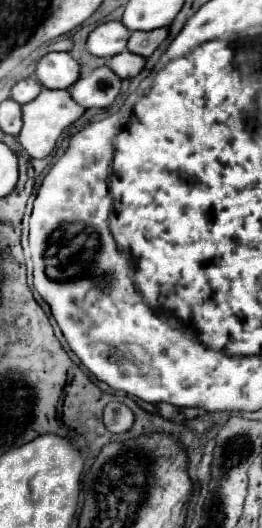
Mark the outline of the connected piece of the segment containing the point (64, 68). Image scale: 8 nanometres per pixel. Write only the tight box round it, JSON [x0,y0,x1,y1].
[36,52,80,90]

